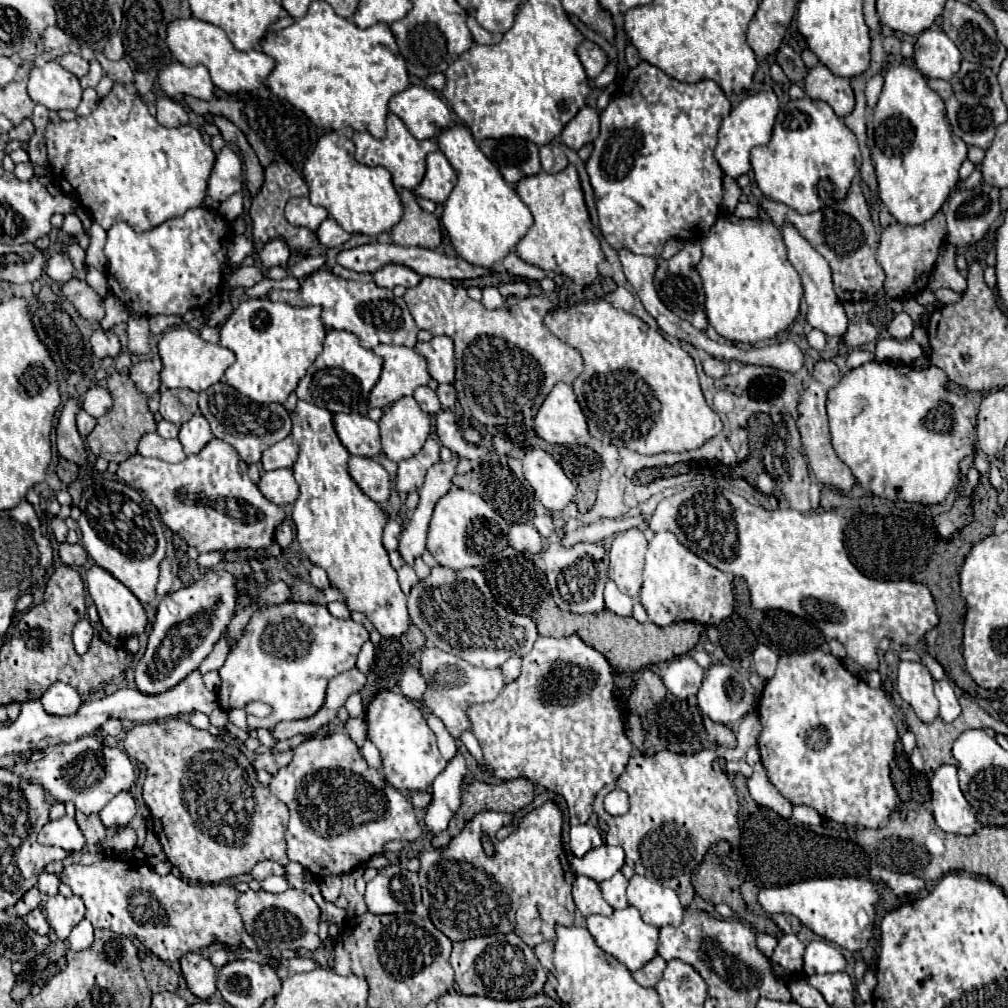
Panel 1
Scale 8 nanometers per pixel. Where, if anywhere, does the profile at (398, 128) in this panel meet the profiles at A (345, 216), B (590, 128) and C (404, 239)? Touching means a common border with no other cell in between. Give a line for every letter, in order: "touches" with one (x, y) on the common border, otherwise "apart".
A: touches (370, 165)
B: apart
C: touches (405, 188)

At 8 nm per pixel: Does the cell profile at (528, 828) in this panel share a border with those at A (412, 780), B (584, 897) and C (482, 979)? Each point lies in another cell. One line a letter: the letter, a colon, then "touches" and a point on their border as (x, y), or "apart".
A: apart
B: touches (571, 893)
C: touches (485, 935)

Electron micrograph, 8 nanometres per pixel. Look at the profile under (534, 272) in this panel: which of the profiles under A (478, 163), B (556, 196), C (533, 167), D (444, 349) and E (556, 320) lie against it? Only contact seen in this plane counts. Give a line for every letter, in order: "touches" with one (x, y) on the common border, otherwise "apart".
A: touches (505, 256)
B: touches (530, 263)
C: apart
D: apart
E: apart

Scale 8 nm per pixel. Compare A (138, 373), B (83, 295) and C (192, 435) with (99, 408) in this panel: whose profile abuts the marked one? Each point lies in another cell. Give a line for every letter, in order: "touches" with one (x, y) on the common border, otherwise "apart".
A: apart
B: apart
C: apart

